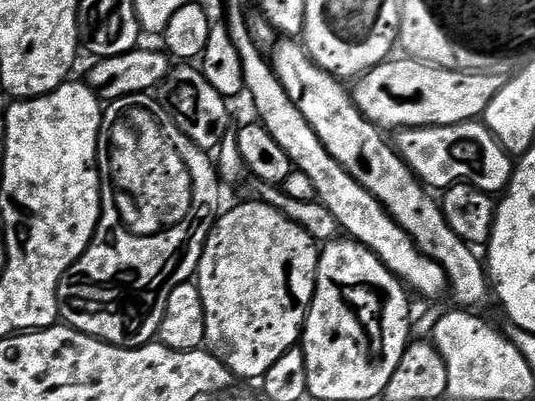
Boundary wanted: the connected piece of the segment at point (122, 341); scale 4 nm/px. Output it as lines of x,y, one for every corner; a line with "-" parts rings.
139,94
137,96
121,96
118,100
109,101
108,104
109,112
108,116
114,119
114,125
109,125
108,128
108,140
110,136
110,176
108,172
108,180
114,183
114,208
107,207
105,211
102,213
102,217
98,219
98,229
94,232
94,237
92,238
92,242
86,248
86,252
83,254
79,260
77,260
65,274
62,276
62,281
60,282
60,286
58,287
58,315
61,317
63,321
69,327
75,328
76,330
80,330
84,334
88,334
89,336
95,336
98,340
103,340
104,342
108,342
109,344
115,344
117,348
139,348
140,346
144,346
145,344
151,343
158,335
158,327
160,326
160,322
164,318
164,310
168,306
168,294
172,294
172,290
176,286
180,286
181,284
193,281
195,279
198,263
200,262
200,258
202,257
202,251
204,250
204,246
206,245
206,239
210,237
210,232
214,229
214,222
218,219
220,215
220,207
218,208
218,188
220,189
220,177
216,171
216,164
213,159
207,153
203,152
201,148
195,146
193,142
190,141
186,137
185,134
178,129
178,124
175,122
173,115
153,95
150,94

